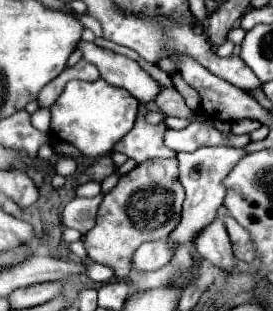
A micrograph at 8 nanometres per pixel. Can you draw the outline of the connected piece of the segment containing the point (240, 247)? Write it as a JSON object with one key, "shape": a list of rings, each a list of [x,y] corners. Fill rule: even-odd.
{"shape":[[[225,216],[223,222],[227,226],[235,258],[239,258],[243,262],[253,262],[255,254],[253,254],[253,244],[251,244],[247,230],[243,230],[243,226],[239,226],[239,222],[235,222],[235,218],[231,218],[231,216]]]}

